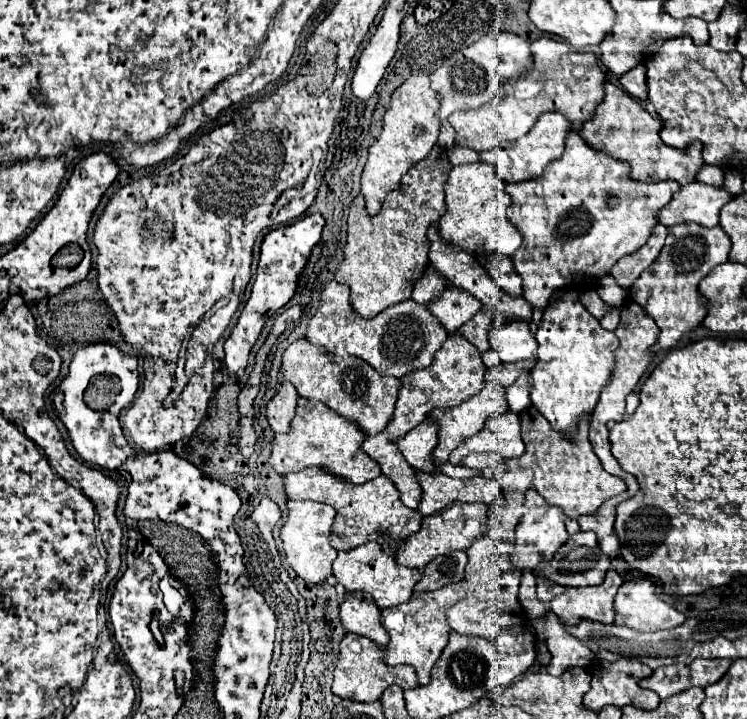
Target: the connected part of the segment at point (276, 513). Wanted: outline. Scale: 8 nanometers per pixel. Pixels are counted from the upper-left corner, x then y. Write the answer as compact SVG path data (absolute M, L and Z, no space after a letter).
M264 497L262 501L260 501L260 505L252 511L252 521L258 525L258 529L260 529L260 533L266 537L266 541L270 541L272 539L272 527L278 523L278 519L280 519L280 509L278 509L278 505L274 503L274 501L270 501L268 497Z

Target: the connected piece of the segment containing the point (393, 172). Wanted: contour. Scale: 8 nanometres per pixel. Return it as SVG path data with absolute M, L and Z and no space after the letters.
M412 75L394 91L390 109L384 115L382 133L370 145L368 161L362 171L360 193L366 201L366 213L370 217L380 211L388 191L398 189L402 175L412 165L416 165L418 161L426 159L426 155L430 155L440 131L440 121L436 117L436 111L438 111L438 99L430 89L430 79L426 75Z

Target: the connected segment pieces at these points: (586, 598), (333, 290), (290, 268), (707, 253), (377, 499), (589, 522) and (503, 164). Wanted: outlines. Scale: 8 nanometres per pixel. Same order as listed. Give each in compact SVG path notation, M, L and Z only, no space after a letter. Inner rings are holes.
M610 571L598 587L568 587L566 595L558 595L558 599L550 603L550 611L570 627L578 625L582 619L610 625L614 623L614 591L618 591L622 583L622 575Z
M328 281L322 287L320 307L312 315L306 329L306 339L310 343L328 349L328 353L332 353L336 359L340 359L342 355L360 357L378 373L392 377L404 377L412 371L432 365L434 353L442 347L448 333L426 305L408 299L394 307L388 307L374 319L362 319L352 311L348 297L348 287L336 281Z
M308 215L298 219L294 225L288 227L280 227L270 231L260 247L260 263L258 263L258 275L256 281L252 285L252 293L250 299L246 303L246 307L242 309L242 315L236 323L236 327L232 329L230 337L224 343L224 351L226 351L226 367L230 373L236 373L240 369L246 369L248 365L248 355L252 345L258 341L258 335L262 331L262 325L266 321L266 313L276 313L278 309L282 309L292 295L296 293L296 283L300 277L302 267L306 265L312 247L320 241L320 233L324 227L324 217L322 215Z
M682 223L668 229L666 245L660 251L658 259L640 273L640 277L630 287L630 299L638 303L648 317L652 317L660 329L652 353L660 349L674 347L682 335L692 331L702 323L706 307L702 307L702 295L698 295L698 283L706 277L716 265L728 261L730 239L722 227L698 227L698 223Z
M308 467L298 473L286 475L284 487L286 487L286 495L292 499L322 501L336 509L336 519L334 519L332 537L330 537L330 543L336 551L350 551L368 541L376 541L382 545L382 549L388 555L394 557L396 551L390 547L390 543L382 539L382 535L388 535L396 543L402 543L406 537L410 537L420 529L422 515L416 509L408 509L406 505L402 505L398 489L392 485L392 481L386 475L380 475L364 485L352 485L352 483L342 483L338 477L332 477L326 471Z
M604 503L594 515L582 515L578 525L582 531L594 531L598 537L610 535L614 531L614 517L616 517L618 503Z
M544 113L538 123L530 129L530 133L518 138L512 143L504 143L500 147L480 153L482 163L491 164L497 175L506 183L518 183L534 178L534 175L542 173L542 169L558 159L564 153L566 145L566 133L574 127L570 119L566 119L560 113ZM506 150L506 153L504 152Z

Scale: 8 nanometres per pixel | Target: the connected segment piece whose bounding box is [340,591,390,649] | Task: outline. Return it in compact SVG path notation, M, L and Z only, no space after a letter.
M354 591L346 595L346 601L340 607L340 619L346 633L362 635L372 639L378 647L386 647L390 637L382 625L382 615L370 593Z

